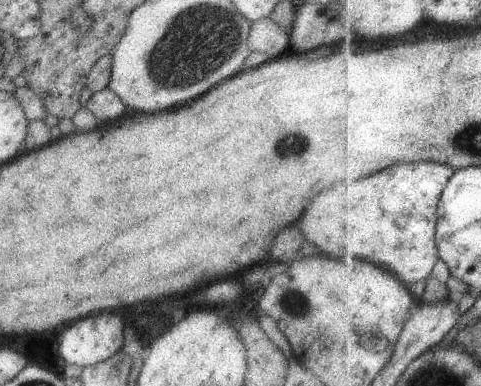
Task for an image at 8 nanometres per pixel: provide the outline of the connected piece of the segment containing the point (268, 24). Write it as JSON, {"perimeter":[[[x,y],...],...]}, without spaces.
{"perimeter":[[[270,16],[251,22],[248,41],[251,51],[266,53],[270,59],[290,50],[290,34]]]}

